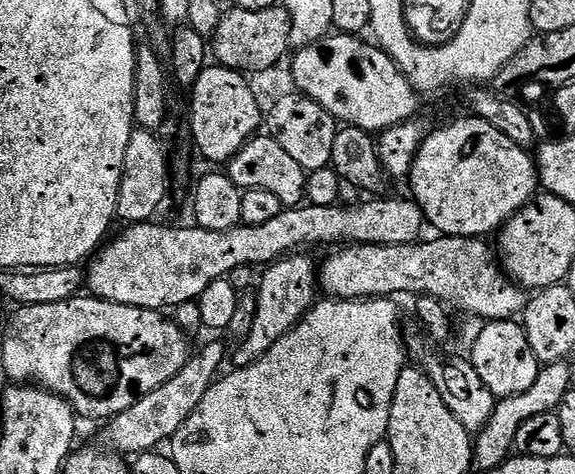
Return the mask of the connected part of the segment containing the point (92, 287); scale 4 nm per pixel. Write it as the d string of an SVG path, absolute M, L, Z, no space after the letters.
M372 197L369 203L356 203L353 207L342 207L343 205L335 205L333 207L313 207L311 205L301 205L291 209L284 209L280 215L274 217L273 220L266 222L264 225L258 225L257 227L248 227L241 225L238 227L232 227L229 231L207 231L201 227L195 225L189 225L189 227L159 227L159 222L149 221L146 223L134 223L125 226L124 232L121 235L113 234L111 238L107 240L91 256L90 262L86 267L86 287L93 296L99 299L104 299L106 302L114 302L118 305L124 306L134 306L134 307L144 307L146 310L160 311L161 309L174 309L178 305L182 305L184 302L190 302L192 300L197 300L203 290L206 289L208 285L213 285L214 281L219 279L227 279L228 275L232 270L238 269L239 266L248 266L255 268L256 263L264 263L263 265L271 265L278 259L285 258L293 253L299 252L301 249L312 249L308 247L316 247L319 243L336 243L332 245L359 245L361 243L369 243L370 245L402 245L403 243L414 243L421 238L420 235L426 228L426 220L424 218L424 210L415 203L411 198L405 197L405 199L376 199L380 197Z

